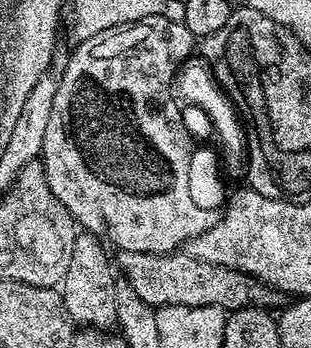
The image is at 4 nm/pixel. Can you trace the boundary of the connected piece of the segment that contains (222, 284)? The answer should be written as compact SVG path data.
M123 252L117 260L118 267L131 275L135 283L134 291L140 300L152 308L173 306L217 306L224 310L237 308L274 309L274 304L281 299L276 289L267 287L254 276L246 276L229 266L217 266L201 262L186 254L168 254L165 252Z

